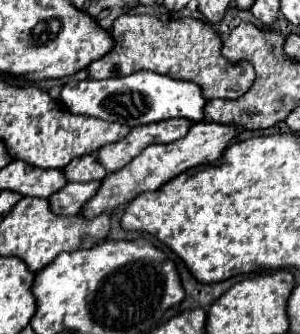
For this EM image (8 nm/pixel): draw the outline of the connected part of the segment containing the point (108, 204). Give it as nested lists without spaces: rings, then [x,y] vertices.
[[[194,123],[188,131],[186,137],[174,141],[174,143],[168,143],[168,145],[150,145],[146,147],[138,157],[134,157],[124,169],[116,171],[116,173],[108,173],[96,195],[86,201],[86,205],[82,207],[80,215],[82,217],[96,217],[104,211],[112,211],[114,207],[120,207],[128,201],[132,201],[134,197],[138,197],[140,193],[148,193],[148,191],[156,191],[162,187],[162,183],[168,183],[170,179],[174,179],[176,175],[180,175],[182,171],[190,169],[190,167],[196,167],[196,165],[204,165],[204,163],[212,163],[216,161],[224,149],[228,147],[228,143],[236,137],[236,127],[230,127],[230,125],[218,125],[218,123]]]

